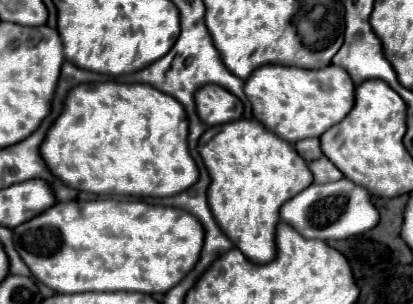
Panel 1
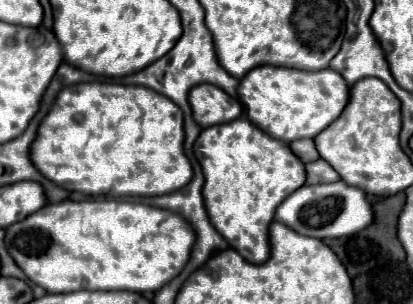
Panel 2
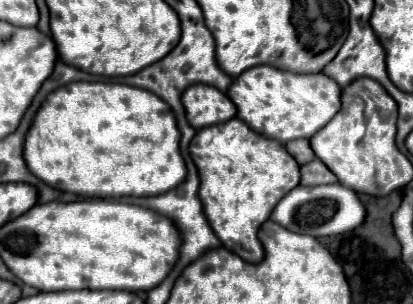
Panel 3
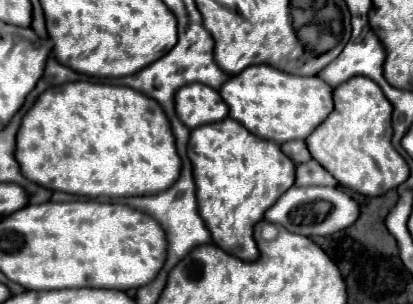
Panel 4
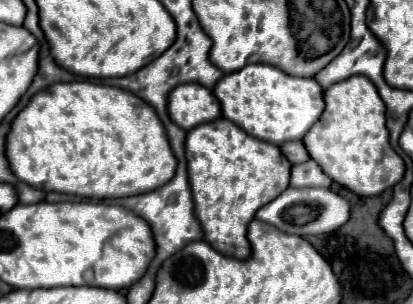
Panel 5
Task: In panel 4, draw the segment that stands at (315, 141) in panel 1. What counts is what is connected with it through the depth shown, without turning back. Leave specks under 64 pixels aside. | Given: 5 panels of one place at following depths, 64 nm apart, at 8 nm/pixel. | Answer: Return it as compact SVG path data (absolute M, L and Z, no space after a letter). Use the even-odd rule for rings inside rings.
M292 140L288 144L282 144L282 152L286 156L290 156L296 164L312 160L312 154L310 154L310 150L308 150L308 146L306 146L304 140Z

